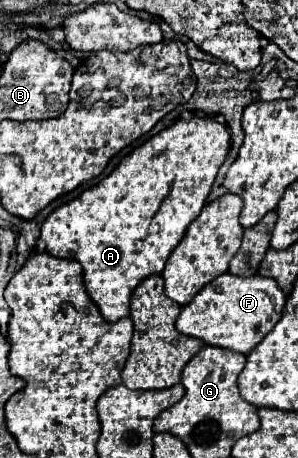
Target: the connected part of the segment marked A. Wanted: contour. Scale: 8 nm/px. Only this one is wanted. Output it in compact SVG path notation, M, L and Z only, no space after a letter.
M177 121L125 155L101 183L45 219L41 239L47 251L81 263L87 295L107 321L127 317L133 289L145 277L163 271L187 225L203 209L227 153L229 131L219 121Z

